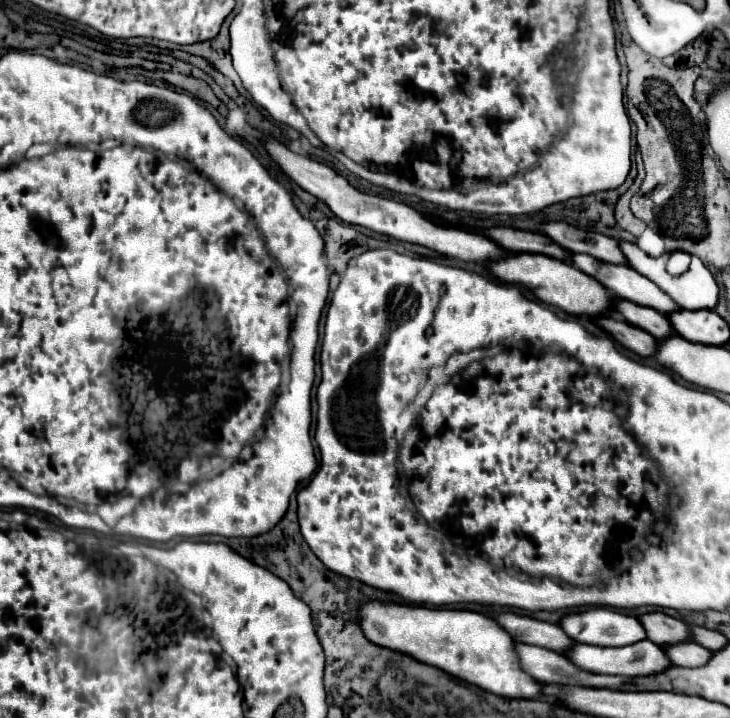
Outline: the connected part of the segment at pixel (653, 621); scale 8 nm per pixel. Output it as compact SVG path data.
M650 612L650 614L642 614L638 618L642 620L642 626L646 628L646 638L658 646L690 640L688 626L682 620L676 620L662 612Z

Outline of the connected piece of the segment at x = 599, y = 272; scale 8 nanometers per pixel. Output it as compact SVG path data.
M574 254L570 256L570 262L580 272L588 272L588 276L602 280L602 284L606 284L606 288L610 288L614 296L620 296L640 306L656 308L662 314L670 314L678 310L678 304L670 300L670 296L666 296L656 284L652 284L646 276L638 274L630 266L606 264L588 254Z

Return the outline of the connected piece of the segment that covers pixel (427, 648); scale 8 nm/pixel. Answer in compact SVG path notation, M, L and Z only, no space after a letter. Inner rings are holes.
M396 602L366 604L366 612L362 612L362 632L366 632L366 638L378 646L408 654L492 694L504 698L542 698L552 702L550 698L540 696L542 690L538 682L520 670L518 658L514 656L512 636L480 612L406 606Z

